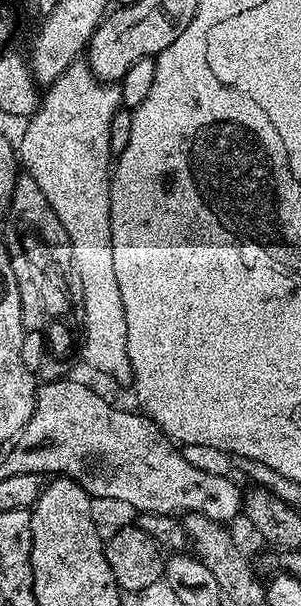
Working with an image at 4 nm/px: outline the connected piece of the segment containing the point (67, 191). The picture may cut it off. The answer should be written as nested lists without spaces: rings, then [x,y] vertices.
[[[78,58],[71,66],[67,66],[67,70],[63,70],[63,74],[59,74],[59,78],[55,78],[55,82],[48,84],[36,112],[28,117],[26,124],[29,125],[26,126],[25,133],[21,136],[21,144],[19,140],[19,164],[28,176],[35,178],[35,182],[39,182],[39,190],[43,190],[47,202],[51,202],[51,210],[55,210],[59,222],[63,222],[63,230],[67,230],[67,238],[71,238],[73,264],[77,268],[79,282],[83,286],[83,306],[80,311],[85,315],[85,360],[91,367],[98,368],[103,375],[128,385],[133,379],[133,371],[127,354],[127,318],[123,314],[123,294],[119,294],[119,282],[115,282],[115,254],[111,250],[111,194],[109,193],[111,183],[111,153],[109,150],[111,146],[111,118],[115,118],[115,114],[122,106],[120,83],[98,80],[88,63],[84,59]]]

